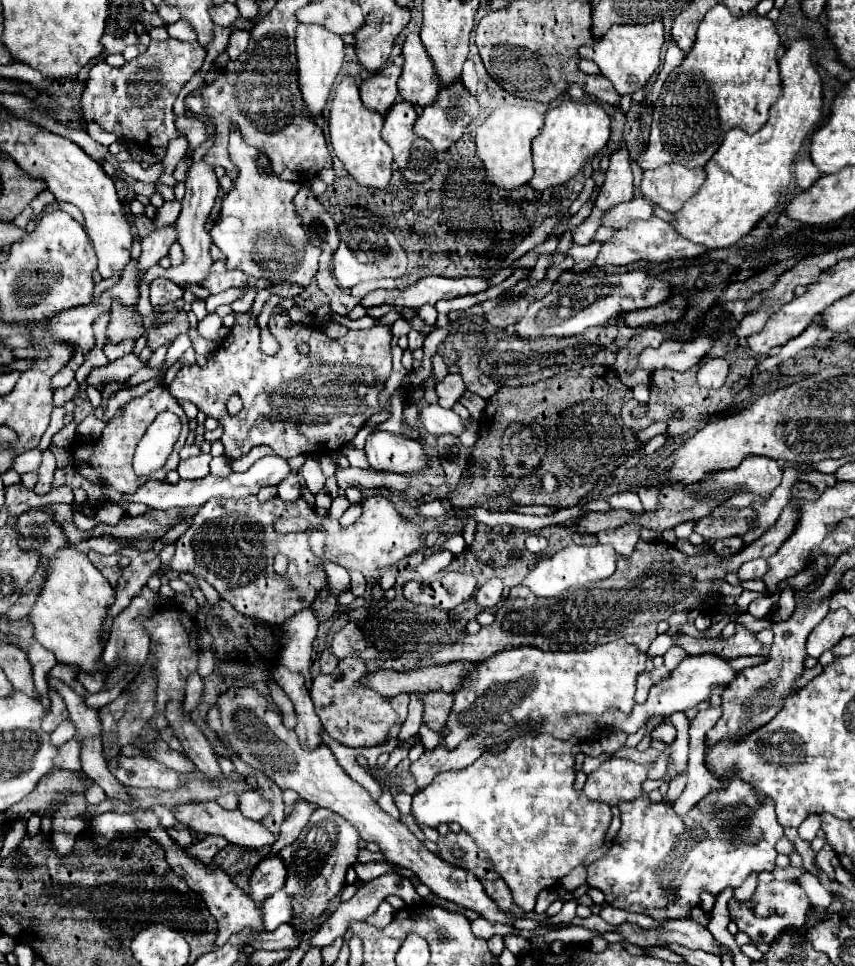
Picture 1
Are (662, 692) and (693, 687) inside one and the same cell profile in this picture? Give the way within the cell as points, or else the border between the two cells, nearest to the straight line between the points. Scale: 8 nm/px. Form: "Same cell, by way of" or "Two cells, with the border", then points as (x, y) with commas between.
Same cell, by way of (678, 694)

